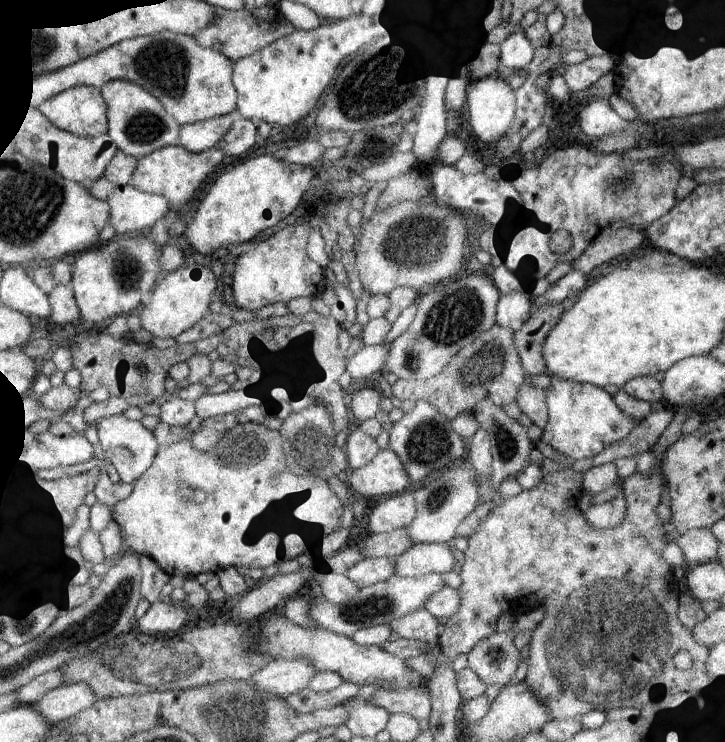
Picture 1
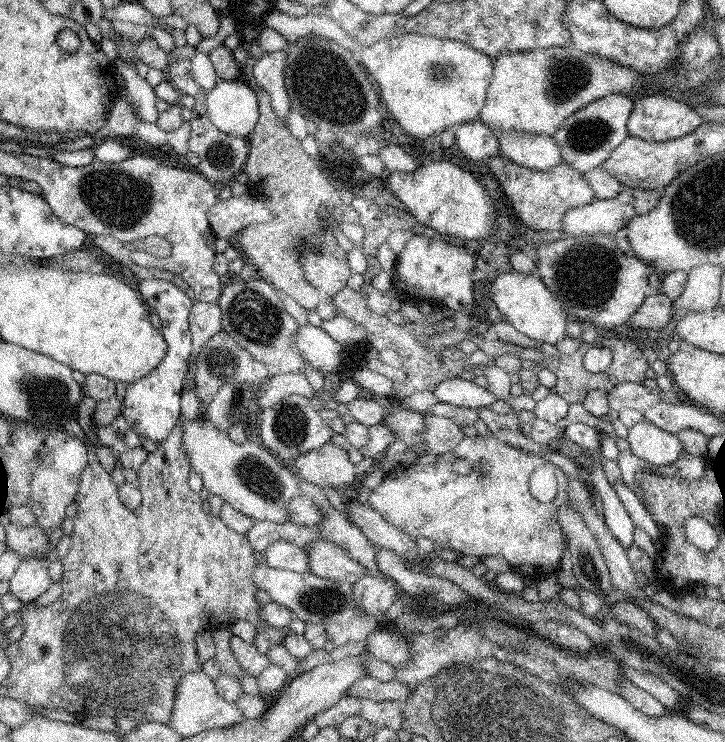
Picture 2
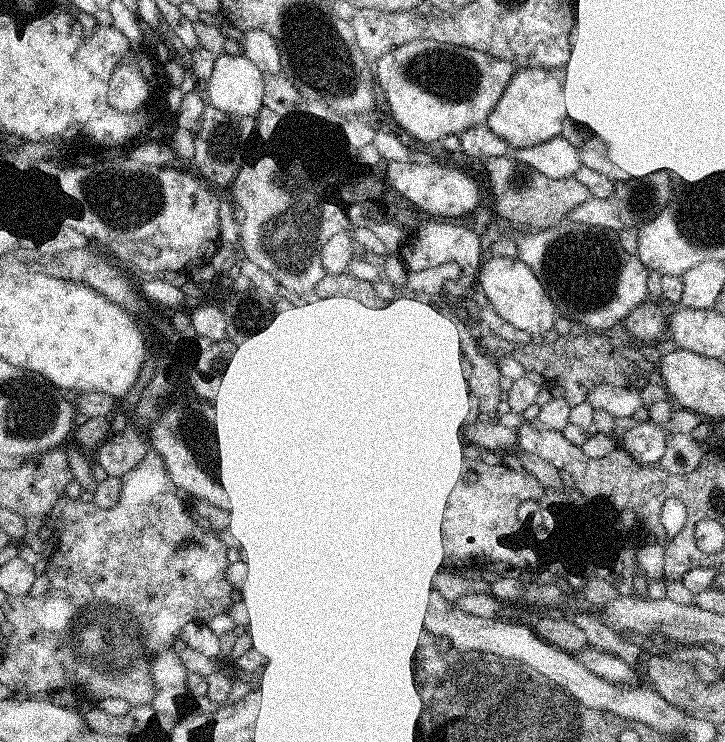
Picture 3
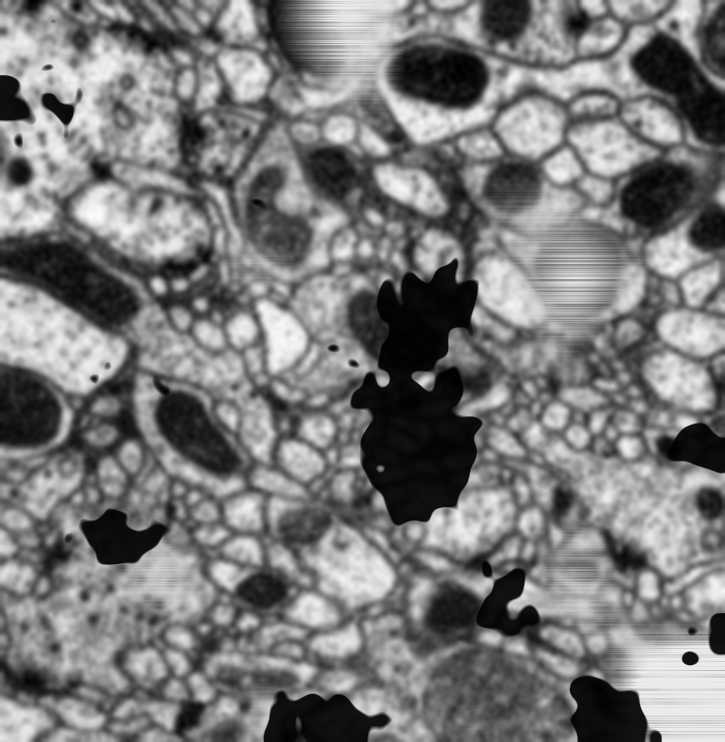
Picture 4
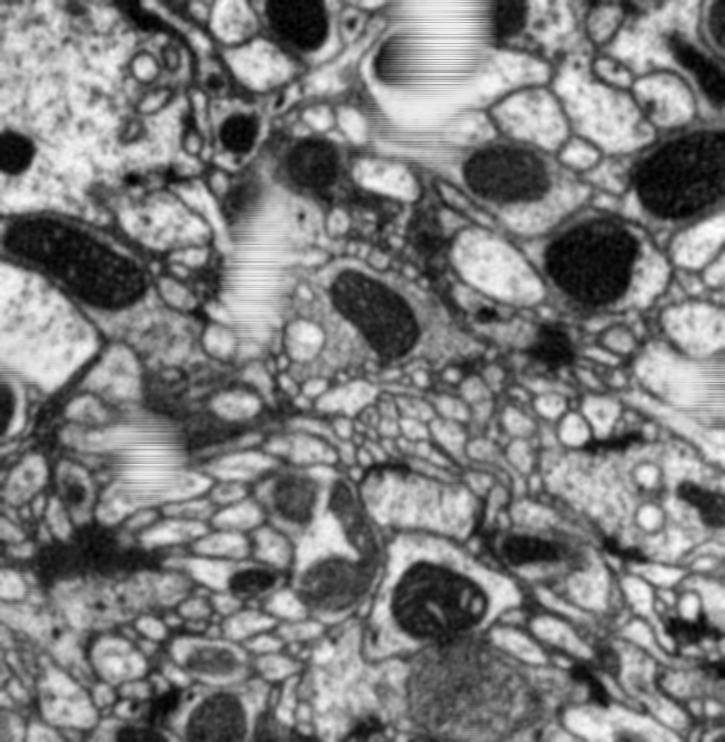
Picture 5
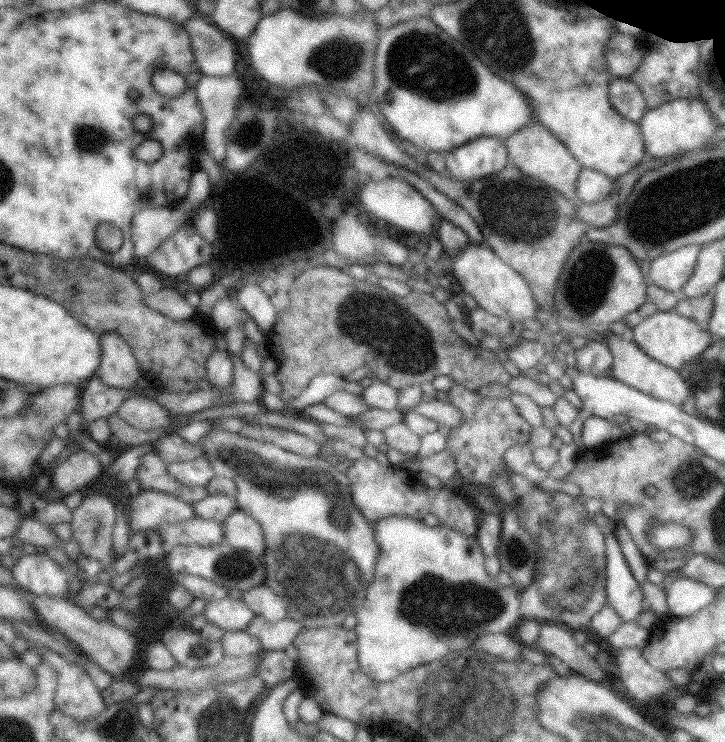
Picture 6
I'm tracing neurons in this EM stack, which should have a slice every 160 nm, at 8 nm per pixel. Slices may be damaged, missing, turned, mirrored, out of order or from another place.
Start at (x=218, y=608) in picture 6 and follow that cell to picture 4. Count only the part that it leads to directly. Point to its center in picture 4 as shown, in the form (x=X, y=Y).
(x=268, y=636)

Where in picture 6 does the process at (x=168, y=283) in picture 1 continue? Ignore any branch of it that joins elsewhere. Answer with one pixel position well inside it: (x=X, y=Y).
(x=483, y=275)

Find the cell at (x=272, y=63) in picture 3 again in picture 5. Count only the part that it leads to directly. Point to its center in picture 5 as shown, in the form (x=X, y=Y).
(x=233, y=20)

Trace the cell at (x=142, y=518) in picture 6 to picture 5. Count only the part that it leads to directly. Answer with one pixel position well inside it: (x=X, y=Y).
(x=174, y=532)

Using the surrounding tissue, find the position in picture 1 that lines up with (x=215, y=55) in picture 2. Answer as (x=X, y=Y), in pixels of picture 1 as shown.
(x=510, y=36)

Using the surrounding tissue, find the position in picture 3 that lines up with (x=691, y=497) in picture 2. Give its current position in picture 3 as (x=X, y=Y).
(x=694, y=494)

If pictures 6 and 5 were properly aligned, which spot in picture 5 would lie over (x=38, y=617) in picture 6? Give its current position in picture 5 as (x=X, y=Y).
(x=14, y=618)

